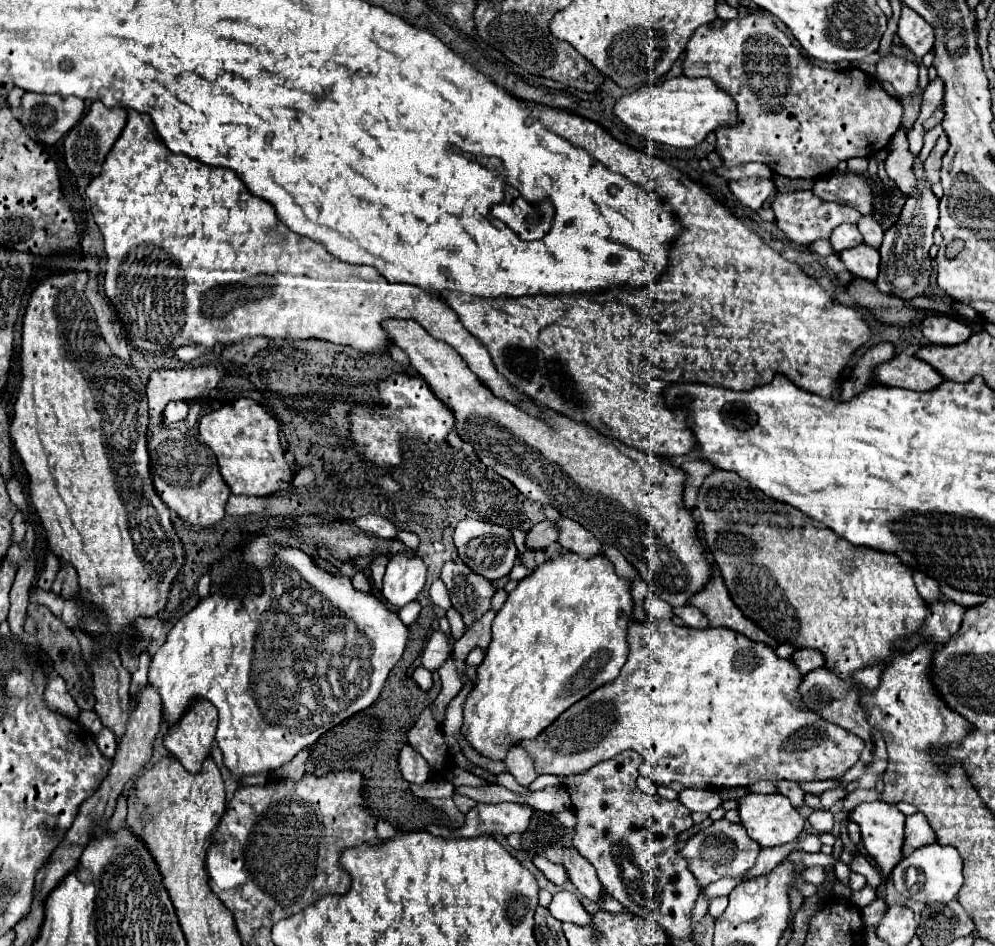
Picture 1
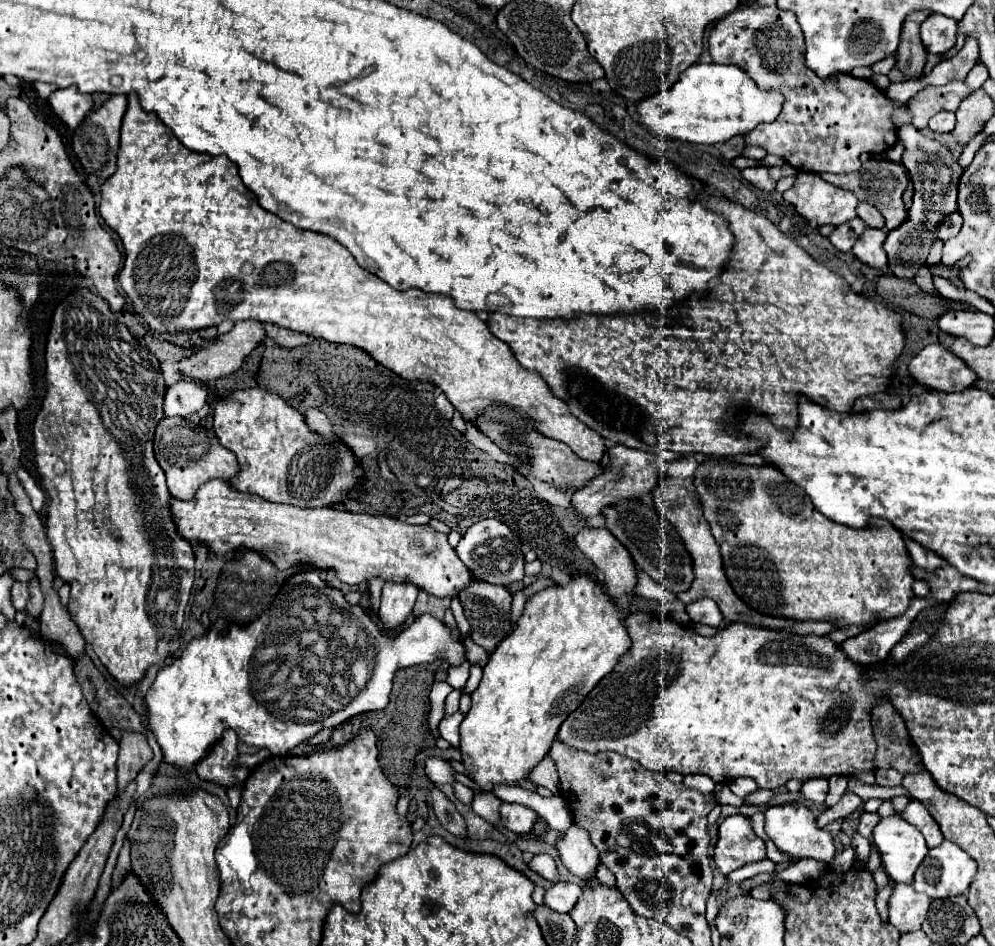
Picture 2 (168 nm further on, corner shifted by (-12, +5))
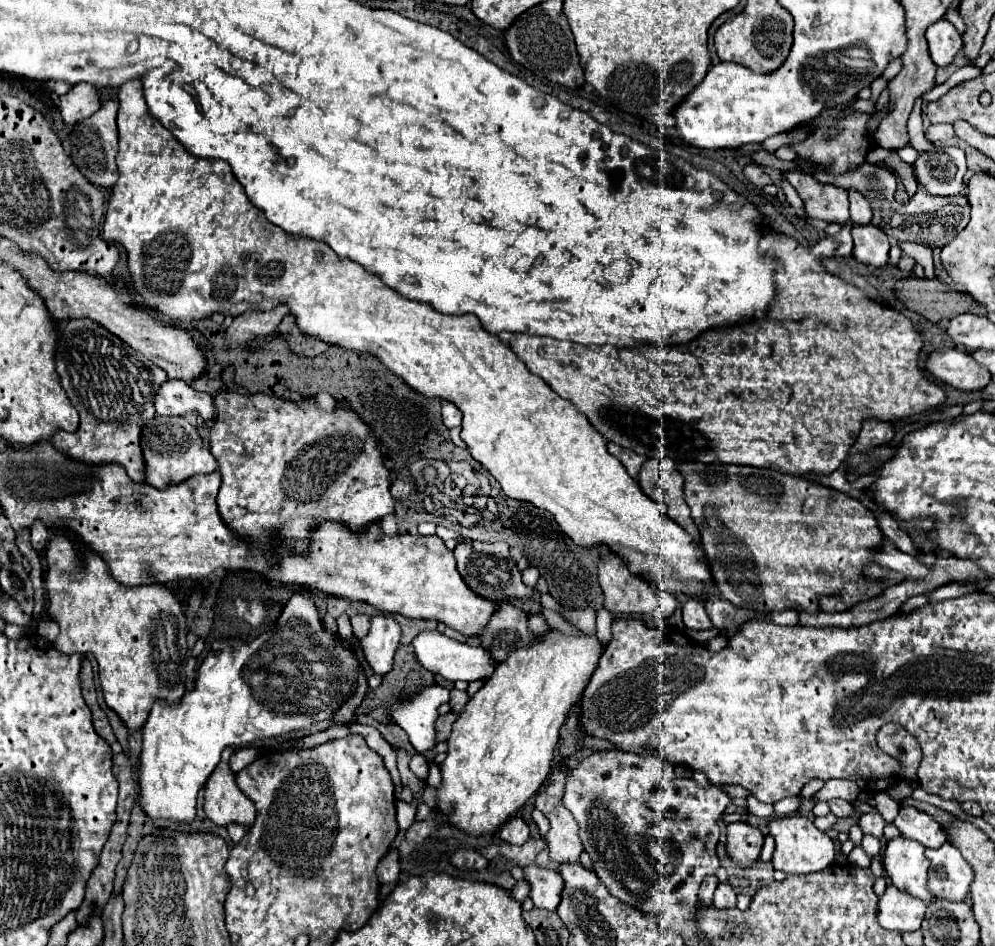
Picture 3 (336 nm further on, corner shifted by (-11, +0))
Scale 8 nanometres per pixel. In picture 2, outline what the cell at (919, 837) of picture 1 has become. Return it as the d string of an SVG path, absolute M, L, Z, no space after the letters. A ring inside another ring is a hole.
M911 801L907 805L907 809L901 811L901 815L921 831L929 849L939 847L943 843L943 833L939 829L939 825L935 823L935 819L931 817L931 813L927 811L927 807L921 801Z

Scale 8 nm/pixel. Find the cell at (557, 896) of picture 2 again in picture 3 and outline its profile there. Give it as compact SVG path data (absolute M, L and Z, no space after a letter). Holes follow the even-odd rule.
M530 864L524 868L524 880L530 884L530 898L534 898L536 908L556 910L562 894L562 878L558 872Z

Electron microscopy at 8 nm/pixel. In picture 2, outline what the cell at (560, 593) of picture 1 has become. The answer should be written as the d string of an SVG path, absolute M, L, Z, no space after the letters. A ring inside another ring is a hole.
M587 571L575 573L567 585L547 587L527 599L515 631L491 653L491 661L487 661L483 669L483 679L473 693L475 697L471 697L471 711L461 723L463 763L479 789L489 791L495 783L515 785L547 755L559 725L631 649L631 637L623 623L623 609L617 605L615 597Z

